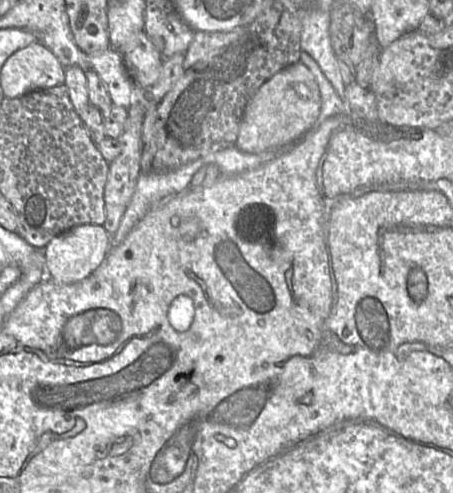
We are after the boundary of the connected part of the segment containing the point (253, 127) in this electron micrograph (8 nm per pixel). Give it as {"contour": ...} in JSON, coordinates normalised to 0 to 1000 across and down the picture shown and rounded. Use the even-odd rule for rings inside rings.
{"contour":[[[656,126],[592,160],[541,215],[519,298],[570,312],[656,284],[704,235],[709,195],[700,164],[671,130]]]}

